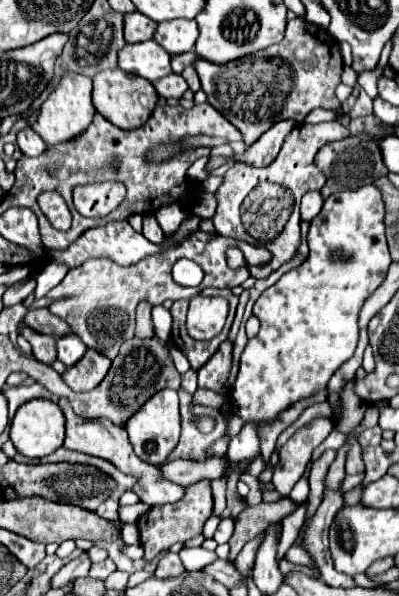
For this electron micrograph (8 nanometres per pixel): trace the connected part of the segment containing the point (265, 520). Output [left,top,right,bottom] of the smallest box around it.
[228,498,298,560]

